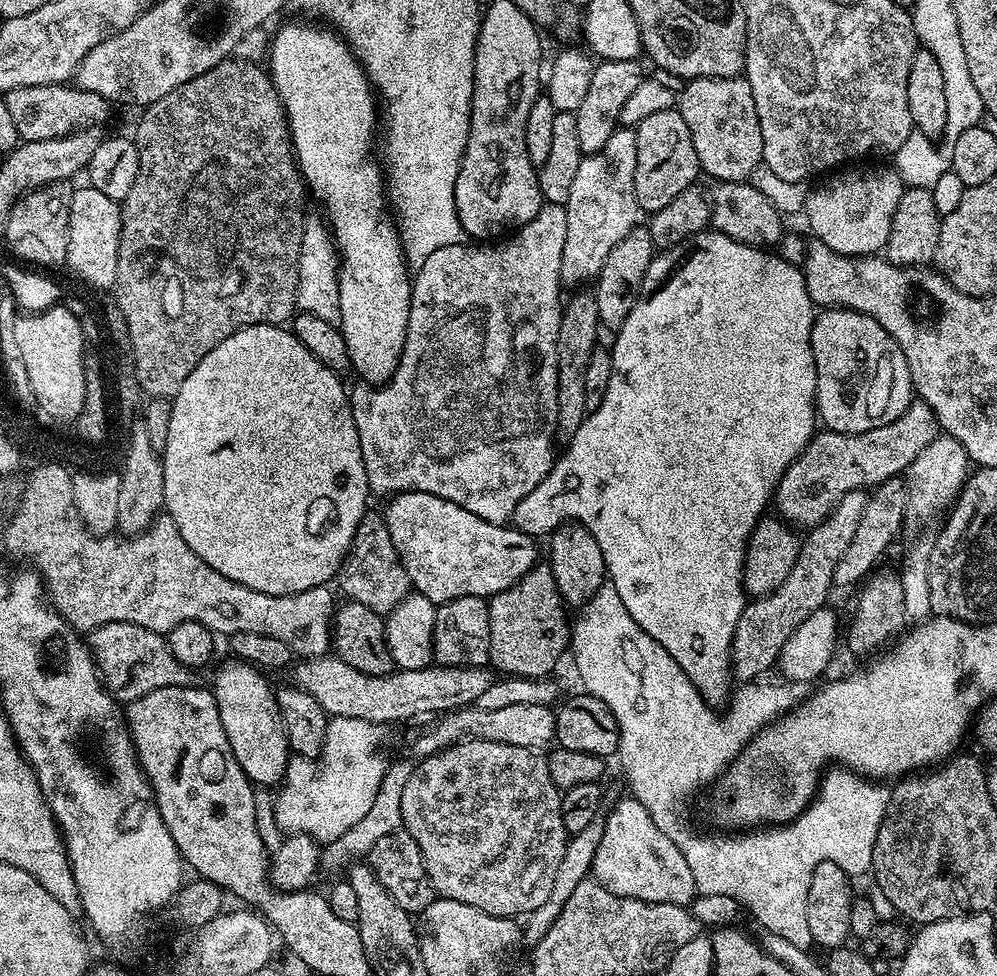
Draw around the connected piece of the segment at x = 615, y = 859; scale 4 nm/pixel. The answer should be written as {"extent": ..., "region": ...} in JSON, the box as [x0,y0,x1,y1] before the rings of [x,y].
{"extent":[591,798,697,905],"region":[[[625,798],[612,808],[612,813],[604,820],[604,833],[596,844],[596,853],[592,856],[591,879],[601,884],[610,894],[618,894],[635,900],[645,900],[651,904],[683,904],[691,905],[691,900],[697,899],[694,886],[694,874],[690,874],[690,864],[682,858],[682,850],[674,846],[674,842],[662,830],[658,830],[656,823],[650,818],[646,806],[642,802]]]}

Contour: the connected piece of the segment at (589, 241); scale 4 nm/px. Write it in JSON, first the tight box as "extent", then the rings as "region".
{"extent":[560,126,642,285],"region":[[[623,126],[617,127],[600,152],[581,160],[566,205],[566,246],[560,271],[565,285],[595,279],[610,250],[641,223],[642,213],[634,194],[634,166],[638,166],[636,130]]]}

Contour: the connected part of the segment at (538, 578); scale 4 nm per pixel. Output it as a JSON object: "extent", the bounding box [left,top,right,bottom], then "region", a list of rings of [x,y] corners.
{"extent":[487,563,570,678],"region":[[[537,563],[536,567],[531,568],[525,576],[518,582],[514,582],[512,586],[502,590],[497,596],[491,597],[487,601],[489,608],[489,654],[488,659],[493,669],[501,668],[501,673],[507,674],[509,677],[539,677],[544,678],[549,675],[551,668],[555,666],[560,660],[560,655],[567,653],[570,648],[570,631],[568,632],[568,615],[570,615],[569,609],[564,603],[562,594],[558,590],[558,582],[554,580],[554,574],[551,567],[547,563]]]}

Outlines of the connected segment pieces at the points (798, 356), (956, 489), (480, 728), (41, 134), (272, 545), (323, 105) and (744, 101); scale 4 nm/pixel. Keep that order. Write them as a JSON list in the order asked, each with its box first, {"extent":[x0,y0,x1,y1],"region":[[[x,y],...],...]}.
[{"extent":[526,230,818,706],"region":[[[705,230],[696,233],[695,236],[692,236],[688,240],[683,240],[680,244],[675,244],[672,248],[657,251],[653,255],[652,261],[650,262],[650,270],[646,270],[646,278],[640,287],[641,297],[636,301],[634,310],[630,310],[630,316],[626,318],[626,322],[622,322],[622,326],[615,333],[616,341],[610,344],[612,373],[610,374],[609,385],[606,386],[605,397],[602,398],[602,404],[597,409],[589,411],[585,415],[582,426],[578,426],[578,430],[567,437],[568,449],[561,456],[559,453],[555,457],[552,465],[553,470],[556,472],[556,480],[546,479],[546,482],[542,482],[542,490],[544,492],[526,510],[526,522],[532,522],[532,528],[548,528],[552,532],[555,532],[565,522],[575,518],[579,523],[583,524],[586,530],[590,530],[590,534],[594,534],[594,542],[598,542],[598,550],[602,550],[604,571],[607,579],[614,586],[614,590],[618,590],[618,598],[622,598],[622,606],[626,606],[626,610],[630,610],[630,618],[634,618],[634,622],[638,622],[638,626],[642,626],[642,630],[646,630],[646,634],[650,634],[650,638],[654,638],[654,642],[658,642],[664,647],[666,654],[670,654],[670,658],[674,658],[674,662],[678,662],[678,666],[682,666],[684,675],[688,676],[690,682],[700,691],[700,697],[713,706],[720,706],[720,703],[723,705],[730,696],[728,683],[732,680],[733,672],[733,669],[730,667],[733,663],[732,639],[734,638],[734,630],[738,626],[738,618],[742,618],[742,610],[746,603],[743,572],[748,539],[750,539],[752,531],[765,515],[764,507],[767,504],[769,507],[773,503],[776,495],[776,487],[782,478],[782,474],[786,474],[786,470],[792,465],[794,458],[798,458],[798,454],[802,454],[802,450],[812,441],[812,437],[818,428],[818,413],[816,411],[816,367],[814,366],[814,354],[812,353],[814,305],[810,294],[806,290],[803,271],[797,265],[795,268],[790,261],[783,260],[780,256],[771,256],[772,254],[771,251],[763,248],[752,248],[749,244],[738,242],[734,238],[730,238],[721,232]]]},{"extent":[904,434,970,529],"region":[[[937,434],[934,442],[930,442],[930,446],[926,446],[926,450],[918,454],[918,458],[914,458],[906,473],[908,501],[904,515],[905,525],[909,529],[916,528],[919,524],[930,523],[939,512],[947,513],[960,495],[960,489],[964,487],[969,475],[970,461],[962,442],[958,442],[953,436]]]},{"extent":[412,704,556,757],"region":[[[513,704],[497,710],[482,710],[476,705],[468,705],[443,713],[435,720],[438,721],[418,735],[412,744],[413,750],[418,754],[417,757],[432,756],[465,738],[503,742],[532,751],[541,751],[547,749],[555,741],[556,736],[555,711],[550,706],[544,705]]]},{"extent":[2,83,110,141],"region":[[[71,83],[26,86],[10,90],[2,98],[10,109],[11,116],[14,117],[14,126],[18,126],[21,141],[62,138],[72,132],[95,129],[97,127],[95,124],[107,122],[110,108],[110,102],[106,97],[84,92]]]},{"extent":[162,324,370,594],"region":[[[255,324],[249,328],[230,334],[182,382],[182,386],[171,397],[170,434],[166,434],[166,446],[162,450],[164,465],[164,508],[167,515],[174,518],[178,534],[218,574],[250,586],[262,594],[298,594],[302,590],[323,588],[328,579],[335,577],[340,570],[340,563],[349,555],[351,544],[356,540],[358,522],[362,522],[365,512],[369,511],[370,493],[366,466],[362,462],[362,446],[358,442],[358,426],[354,426],[354,414],[348,401],[349,393],[337,373],[332,372],[287,327],[278,324]]]},{"extent":[267,23,412,386],"region":[[[315,23],[288,24],[276,32],[272,40],[272,49],[268,52],[267,71],[272,78],[272,85],[278,90],[280,101],[284,104],[284,111],[288,114],[288,134],[292,142],[292,151],[296,154],[296,165],[300,168],[300,175],[304,177],[304,183],[310,189],[310,196],[320,200],[322,207],[328,211],[327,223],[330,225],[332,239],[338,253],[338,298],[340,299],[340,319],[338,327],[346,338],[346,350],[350,354],[352,363],[351,371],[357,372],[359,379],[365,384],[373,386],[384,384],[391,380],[398,362],[402,358],[402,350],[406,342],[406,326],[410,318],[410,300],[412,299],[412,280],[410,279],[410,268],[404,259],[404,247],[400,244],[398,229],[390,219],[389,209],[386,207],[386,176],[382,171],[381,161],[372,153],[372,139],[378,136],[378,100],[374,95],[374,89],[364,75],[364,67],[357,60],[352,49],[344,43],[343,39],[335,31],[327,27],[315,28]]]},{"extent":[678,75,762,181],"region":[[[743,75],[730,78],[717,76],[700,76],[696,80],[687,81],[686,86],[678,93],[678,110],[690,126],[690,138],[694,138],[694,150],[698,154],[703,175],[713,176],[713,181],[743,180],[757,167],[761,167],[762,130],[758,126],[758,110],[754,110],[754,94],[750,90],[750,82]]]}]

